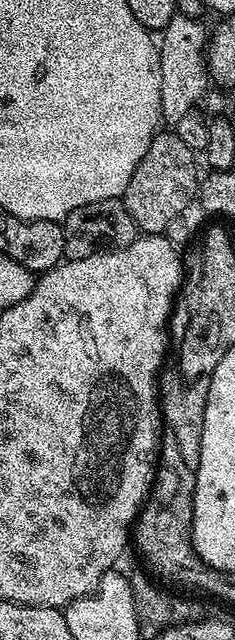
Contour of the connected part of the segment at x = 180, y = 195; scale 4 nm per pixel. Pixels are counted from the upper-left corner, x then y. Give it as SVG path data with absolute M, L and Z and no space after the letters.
M160 130L155 133L149 142L149 150L145 150L145 158L141 158L137 170L133 170L129 186L121 197L140 233L166 233L169 221L177 218L185 206L193 204L201 184L201 172L195 169L195 160L197 153L185 146L174 131Z

